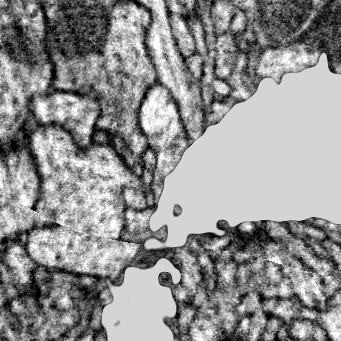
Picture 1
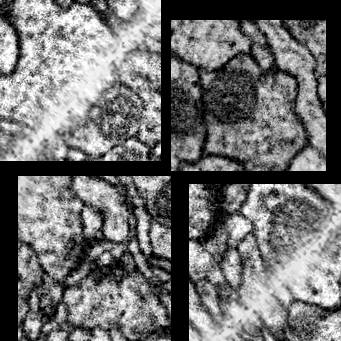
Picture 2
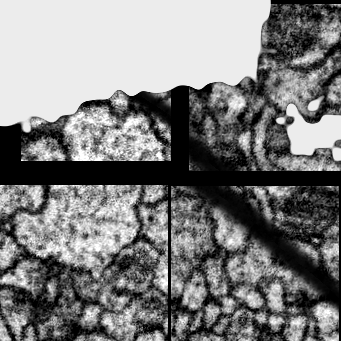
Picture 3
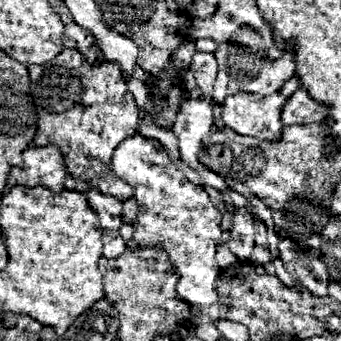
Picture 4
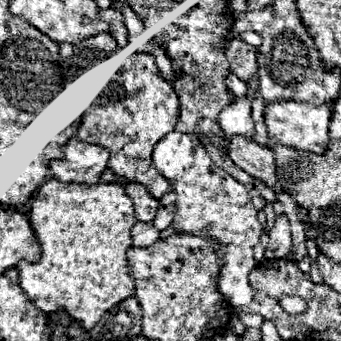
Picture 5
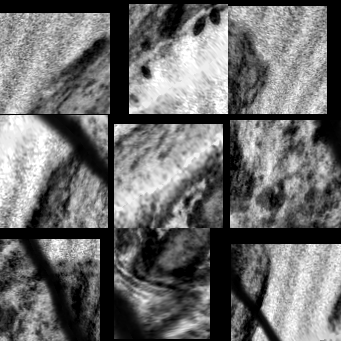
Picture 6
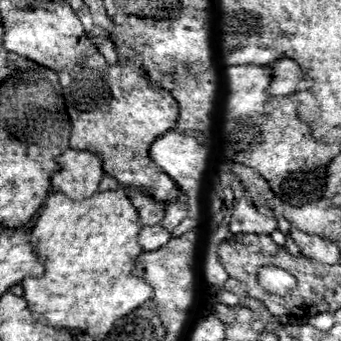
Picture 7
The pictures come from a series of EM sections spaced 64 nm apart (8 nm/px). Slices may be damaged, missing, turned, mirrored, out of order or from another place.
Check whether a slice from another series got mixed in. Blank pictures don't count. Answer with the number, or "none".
6

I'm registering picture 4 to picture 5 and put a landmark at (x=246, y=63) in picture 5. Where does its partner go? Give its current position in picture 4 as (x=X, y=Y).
(x=205, y=68)

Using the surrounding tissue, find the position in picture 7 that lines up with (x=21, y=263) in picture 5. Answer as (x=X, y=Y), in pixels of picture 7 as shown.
(x=25, y=277)

